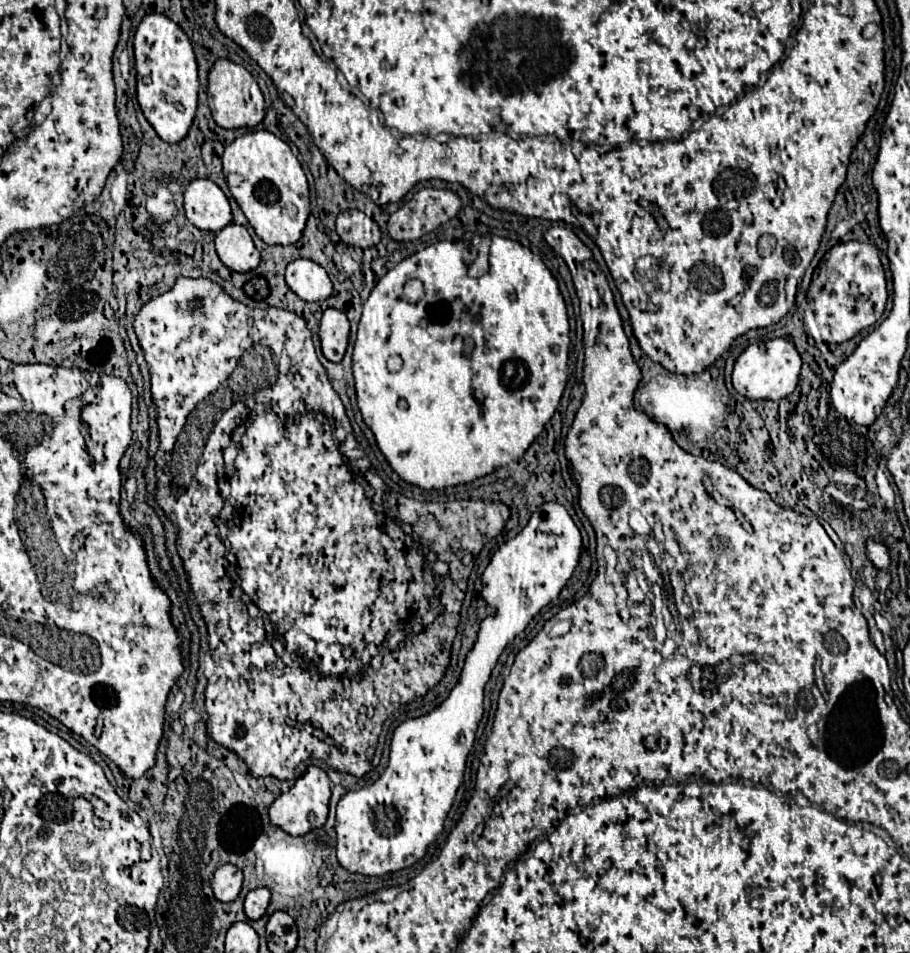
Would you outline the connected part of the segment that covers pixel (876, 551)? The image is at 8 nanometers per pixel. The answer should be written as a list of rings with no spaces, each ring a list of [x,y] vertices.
[[[868,540],[866,542],[866,550],[868,550],[868,558],[874,562],[874,566],[886,570],[888,564],[890,564],[890,556],[888,556],[888,548],[880,542],[874,542],[874,540]]]

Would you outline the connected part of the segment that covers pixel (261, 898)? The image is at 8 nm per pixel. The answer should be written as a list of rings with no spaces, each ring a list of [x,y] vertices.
[[[254,888],[248,892],[246,900],[244,900],[244,912],[250,920],[258,920],[260,916],[264,916],[266,908],[270,902],[270,892],[268,888]]]

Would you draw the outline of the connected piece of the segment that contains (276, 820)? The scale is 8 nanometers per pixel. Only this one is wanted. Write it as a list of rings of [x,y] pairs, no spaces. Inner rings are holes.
[[[308,766],[306,774],[300,776],[296,780],[296,784],[288,792],[280,794],[270,804],[268,814],[270,814],[272,824],[276,824],[284,832],[288,832],[292,836],[302,836],[302,834],[322,826],[326,822],[326,818],[328,818],[328,802],[330,802],[330,778],[328,778],[328,774],[318,766]]]

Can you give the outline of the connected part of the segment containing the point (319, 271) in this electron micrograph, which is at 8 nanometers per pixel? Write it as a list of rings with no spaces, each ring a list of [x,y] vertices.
[[[306,258],[292,260],[286,266],[286,284],[306,302],[322,302],[332,294],[332,282],[326,270]]]

